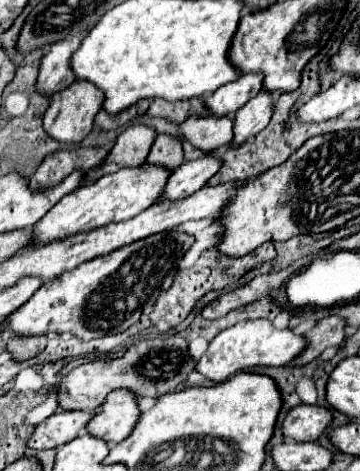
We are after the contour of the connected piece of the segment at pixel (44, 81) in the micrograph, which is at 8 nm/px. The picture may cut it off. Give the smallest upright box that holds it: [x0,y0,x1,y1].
[36,30,88,96]

